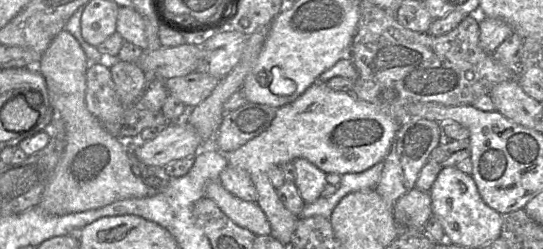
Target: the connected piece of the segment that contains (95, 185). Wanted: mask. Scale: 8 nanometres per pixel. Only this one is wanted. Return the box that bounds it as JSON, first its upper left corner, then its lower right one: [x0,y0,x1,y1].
[37,29,167,216]

